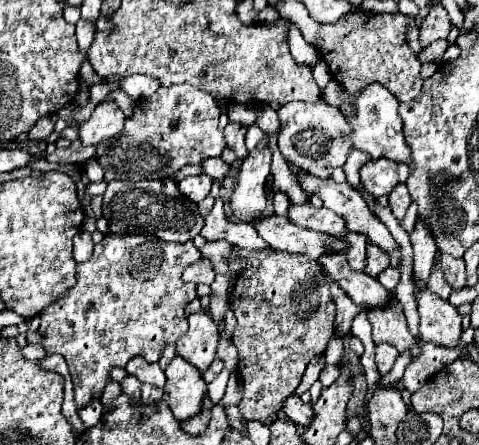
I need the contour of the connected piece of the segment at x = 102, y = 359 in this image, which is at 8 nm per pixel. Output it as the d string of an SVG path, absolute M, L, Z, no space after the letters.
M106 234L102 242L94 246L94 254L90 260L78 264L76 268L76 284L68 290L68 294L60 296L54 304L40 312L40 328L42 346L46 352L56 352L64 356L72 384L74 384L74 402L76 408L86 406L92 398L100 398L104 386L112 380L112 368L126 368L126 364L140 356L146 362L158 362L162 350L186 334L188 320L184 316L184 308L196 296L196 286L186 284L182 280L182 272L186 266L200 260L200 250L194 242L176 244L164 242L156 236L112 236Z

